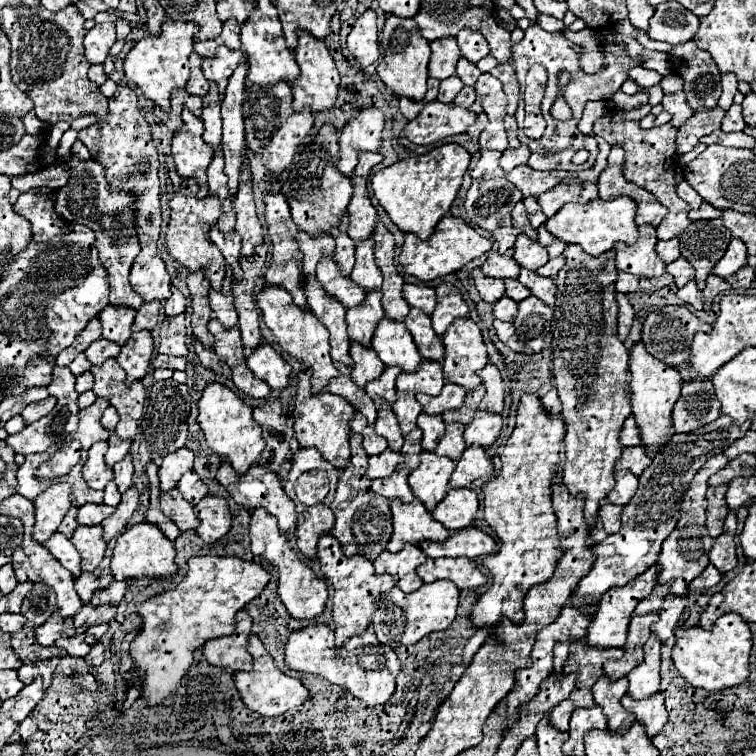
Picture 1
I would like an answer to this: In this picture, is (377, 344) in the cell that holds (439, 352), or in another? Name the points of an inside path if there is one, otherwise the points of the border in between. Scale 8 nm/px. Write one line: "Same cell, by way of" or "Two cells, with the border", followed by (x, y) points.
Two cells, with the border (403, 321), (407, 330), (413, 335), (413, 340), (424, 359)

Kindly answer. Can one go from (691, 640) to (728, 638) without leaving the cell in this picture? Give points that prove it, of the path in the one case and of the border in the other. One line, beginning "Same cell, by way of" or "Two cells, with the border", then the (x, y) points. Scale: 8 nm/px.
Same cell, by way of (704, 647)

